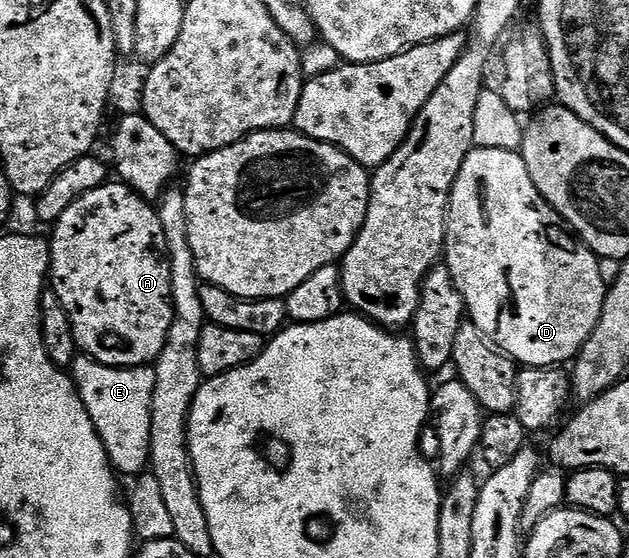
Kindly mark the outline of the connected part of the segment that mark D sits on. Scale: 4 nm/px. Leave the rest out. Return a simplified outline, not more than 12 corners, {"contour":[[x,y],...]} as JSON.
{"contour":[[519,151],[448,199],[467,319],[517,365],[575,361],[599,259]]}

